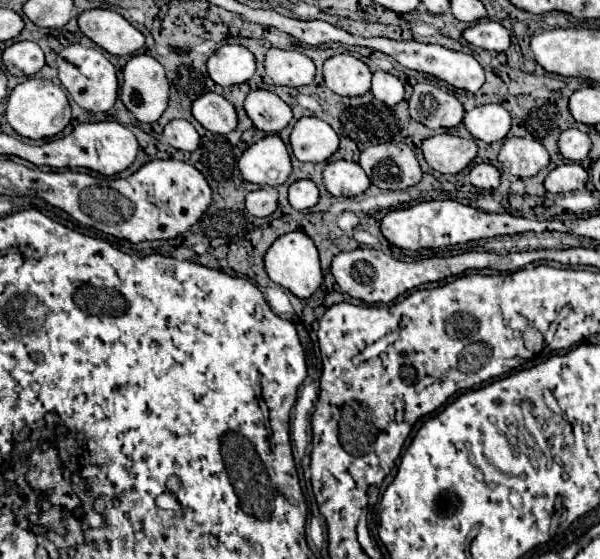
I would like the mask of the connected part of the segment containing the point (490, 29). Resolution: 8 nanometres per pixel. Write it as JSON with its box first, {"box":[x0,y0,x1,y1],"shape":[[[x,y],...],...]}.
{"box":[462,20,510,52],"shape":[[[482,20],[482,22],[466,28],[462,32],[462,36],[470,44],[474,44],[478,48],[484,48],[484,50],[504,52],[510,46],[510,32],[502,24],[492,22],[492,20]]]}

